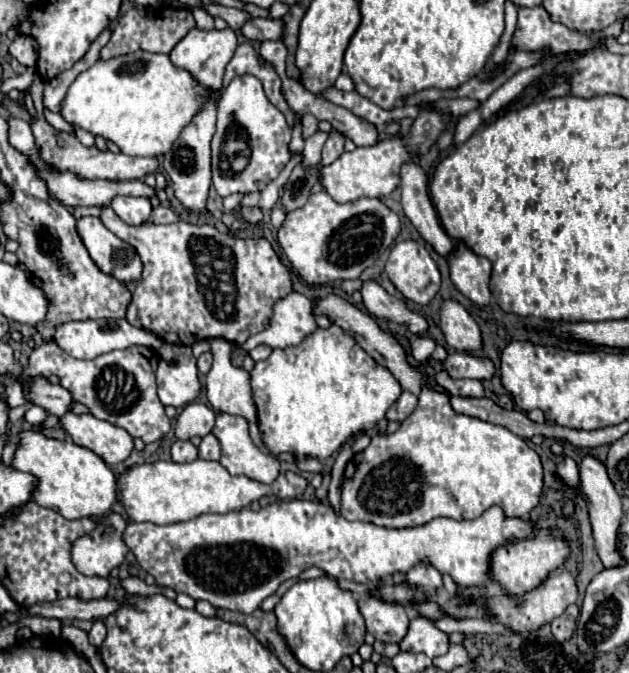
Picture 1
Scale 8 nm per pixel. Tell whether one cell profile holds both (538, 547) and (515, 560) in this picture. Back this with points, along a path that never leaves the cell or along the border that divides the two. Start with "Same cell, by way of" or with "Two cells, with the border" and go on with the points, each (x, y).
Same cell, by way of (532, 557)

